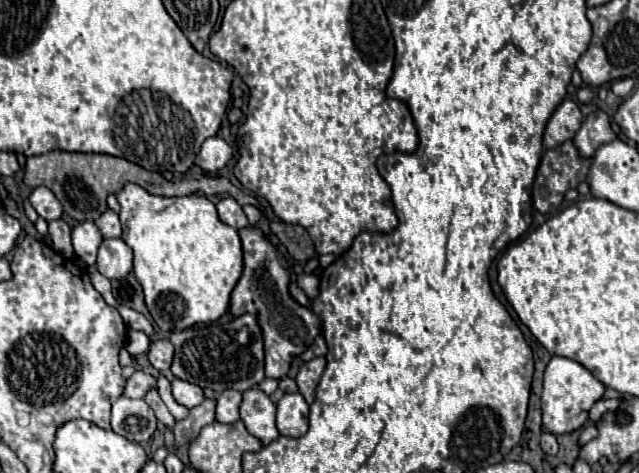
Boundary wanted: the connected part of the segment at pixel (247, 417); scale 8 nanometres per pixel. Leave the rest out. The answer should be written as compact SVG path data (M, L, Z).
M258 388L246 390L240 406L240 418L246 430L256 436L262 446L268 446L280 432L276 428L276 406L274 402Z

